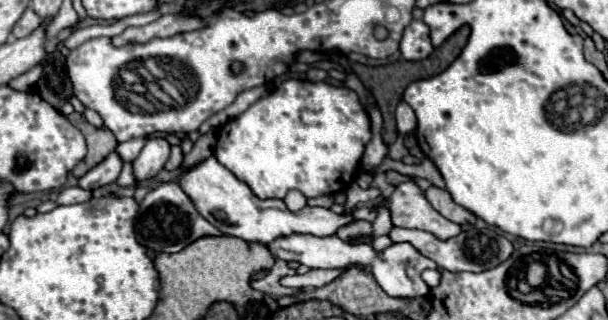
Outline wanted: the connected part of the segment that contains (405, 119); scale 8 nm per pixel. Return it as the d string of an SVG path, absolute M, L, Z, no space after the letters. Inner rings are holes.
M401 101L401 103L397 105L395 119L397 119L397 129L399 129L401 135L413 133L413 131L417 129L417 117L415 117L415 111L413 111L405 101Z

